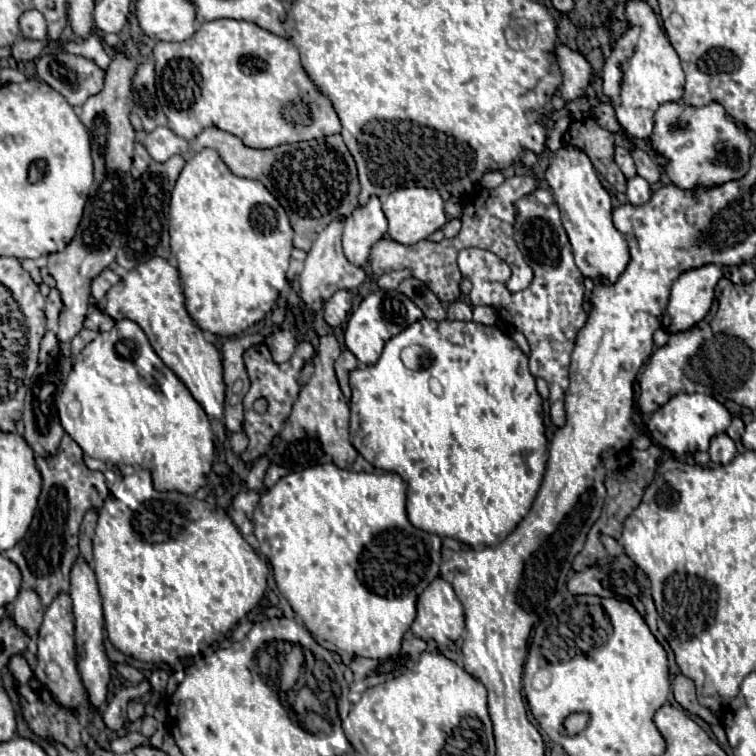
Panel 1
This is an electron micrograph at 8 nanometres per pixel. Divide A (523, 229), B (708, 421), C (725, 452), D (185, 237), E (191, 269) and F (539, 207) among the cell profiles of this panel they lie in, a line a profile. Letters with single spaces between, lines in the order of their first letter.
A F
B
C
D E

